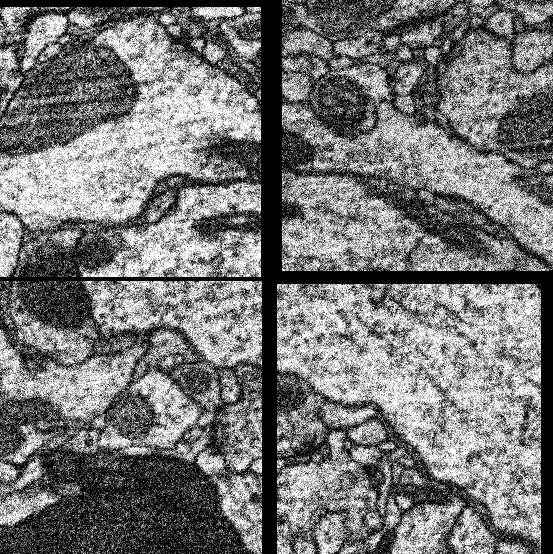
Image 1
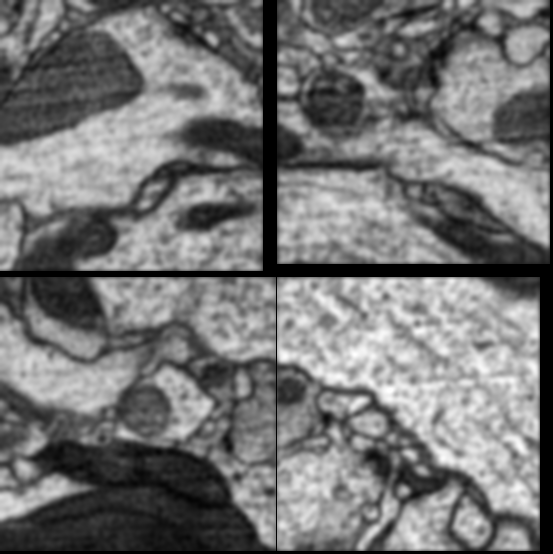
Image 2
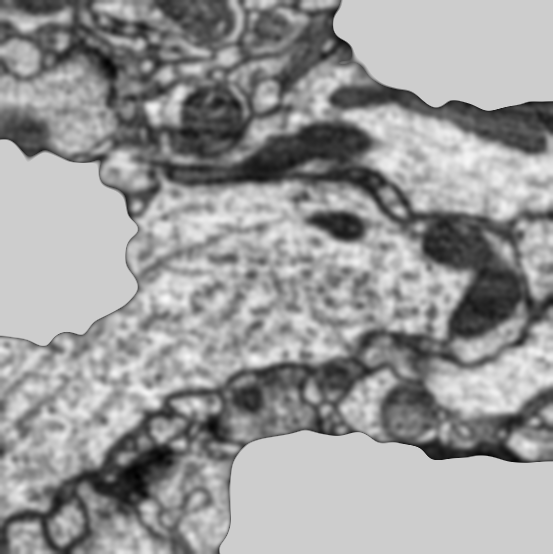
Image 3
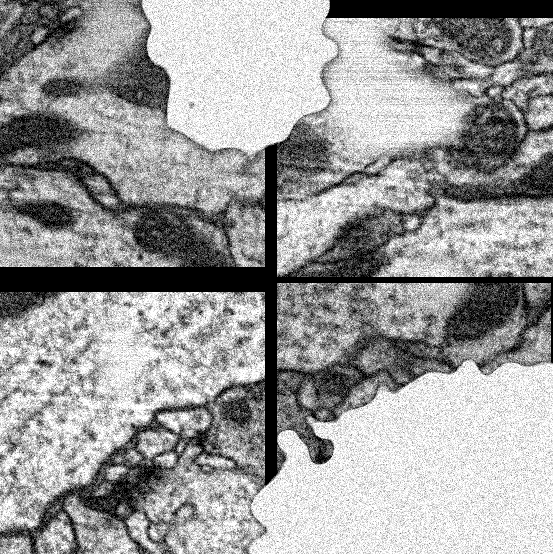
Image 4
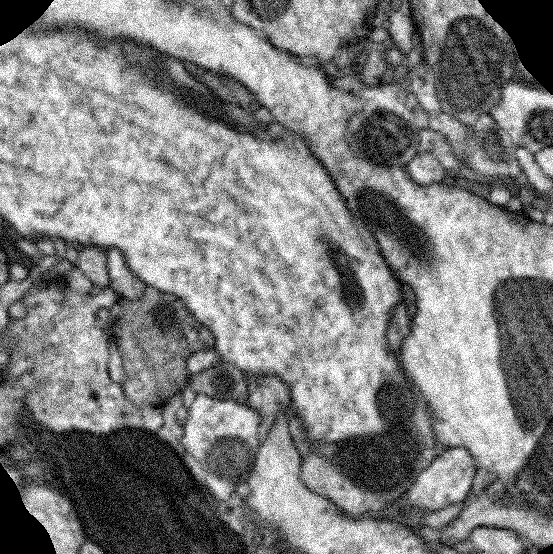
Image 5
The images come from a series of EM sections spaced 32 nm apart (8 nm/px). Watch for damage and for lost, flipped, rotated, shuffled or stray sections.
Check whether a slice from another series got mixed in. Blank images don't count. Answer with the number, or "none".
none

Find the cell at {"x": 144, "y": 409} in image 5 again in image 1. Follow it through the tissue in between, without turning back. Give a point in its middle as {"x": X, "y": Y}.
{"x": 210, "y": 463}

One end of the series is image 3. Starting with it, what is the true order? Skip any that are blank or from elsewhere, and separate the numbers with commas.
3, 4, 2, 5, 1

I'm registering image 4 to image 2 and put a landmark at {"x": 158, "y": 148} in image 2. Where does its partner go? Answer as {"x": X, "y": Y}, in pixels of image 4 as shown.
{"x": 91, "y": 145}

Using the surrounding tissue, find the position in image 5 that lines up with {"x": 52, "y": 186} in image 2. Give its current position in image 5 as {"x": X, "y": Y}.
{"x": 458, "y": 411}

